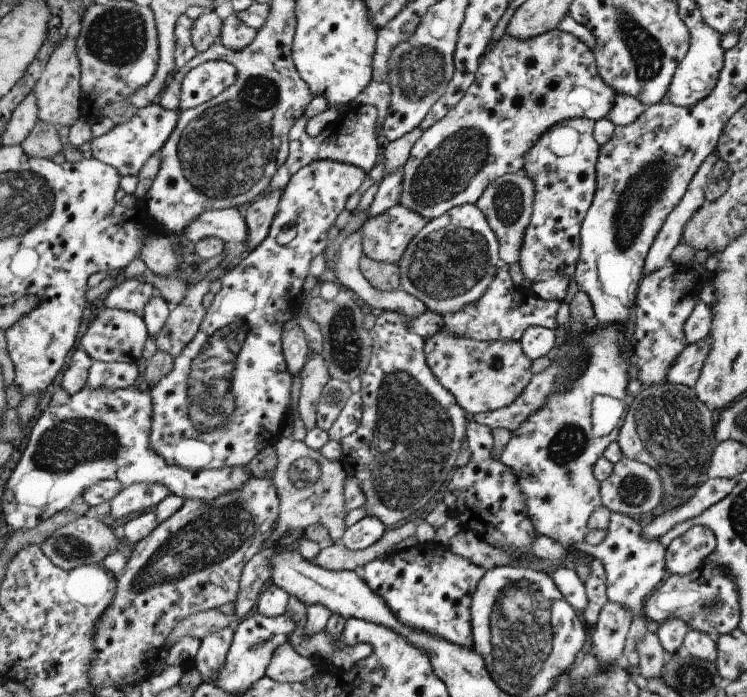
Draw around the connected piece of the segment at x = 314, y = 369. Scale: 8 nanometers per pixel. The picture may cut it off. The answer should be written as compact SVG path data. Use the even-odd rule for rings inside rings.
M311 354L301 373L302 387L298 398L298 414L307 431L317 428L317 413L323 391L332 376L326 360L319 354Z

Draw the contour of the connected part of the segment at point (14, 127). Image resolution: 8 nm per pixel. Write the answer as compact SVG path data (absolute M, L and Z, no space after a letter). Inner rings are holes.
M34 92L15 110L1 145L5 147L23 145L40 121L38 101Z

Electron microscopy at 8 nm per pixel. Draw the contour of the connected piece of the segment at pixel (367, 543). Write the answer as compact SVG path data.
M368 515L357 522L357 524L350 526L341 542L349 550L365 550L373 546L373 544L377 544L387 531L388 528L383 520L379 520L377 516Z

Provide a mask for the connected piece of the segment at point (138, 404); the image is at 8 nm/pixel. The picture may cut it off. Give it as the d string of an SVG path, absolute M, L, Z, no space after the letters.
M136 386L125 390L86 387L72 396L71 401L62 406L50 407L37 419L30 431L30 442L6 483L1 497L2 513L5 522L15 532L32 530L43 522L55 517L59 512L70 508L82 499L87 491L101 480L117 479L129 487L139 482L165 484L170 492L186 500L213 500L227 492L241 490L251 478L255 478L247 466L233 466L206 471L188 471L177 465L167 464L167 460L157 454L151 446L151 424L153 424L154 404L150 392L143 392Z

